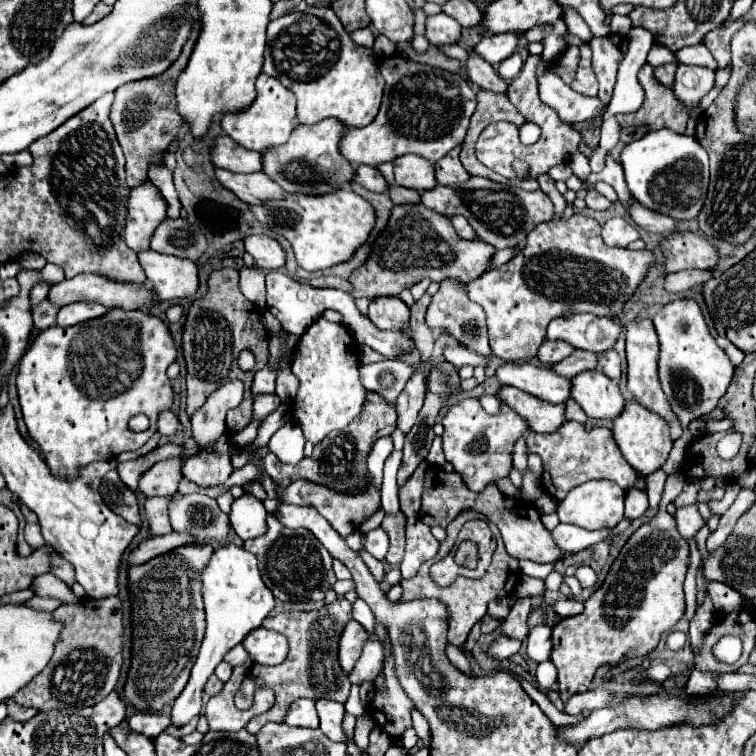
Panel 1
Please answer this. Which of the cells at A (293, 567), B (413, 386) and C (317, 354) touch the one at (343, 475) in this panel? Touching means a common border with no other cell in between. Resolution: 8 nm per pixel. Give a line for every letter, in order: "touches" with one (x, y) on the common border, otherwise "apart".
A: apart
B: touches (396, 417)
C: touches (348, 424)

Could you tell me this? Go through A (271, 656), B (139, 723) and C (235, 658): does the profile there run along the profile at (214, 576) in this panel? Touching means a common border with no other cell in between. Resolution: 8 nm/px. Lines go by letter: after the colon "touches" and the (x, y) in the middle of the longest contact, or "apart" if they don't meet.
A: touches (251, 632)
B: touches (170, 716)
C: touches (230, 649)

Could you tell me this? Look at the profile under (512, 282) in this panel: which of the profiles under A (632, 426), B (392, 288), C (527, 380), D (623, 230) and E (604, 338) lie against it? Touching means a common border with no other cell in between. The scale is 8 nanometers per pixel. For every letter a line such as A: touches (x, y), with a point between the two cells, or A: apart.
A: apart
B: touches (477, 277)
C: touches (517, 362)
D: touches (608, 244)
E: touches (578, 312)

